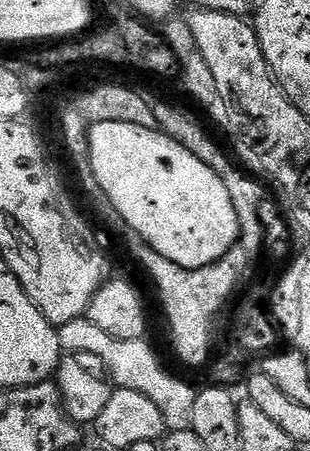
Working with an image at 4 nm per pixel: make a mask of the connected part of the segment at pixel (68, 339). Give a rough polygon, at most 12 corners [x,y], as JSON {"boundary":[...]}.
{"boundary":[[84,316],[57,327],[63,351],[99,358],[115,387],[190,428],[195,387],[149,341],[116,340]]}

